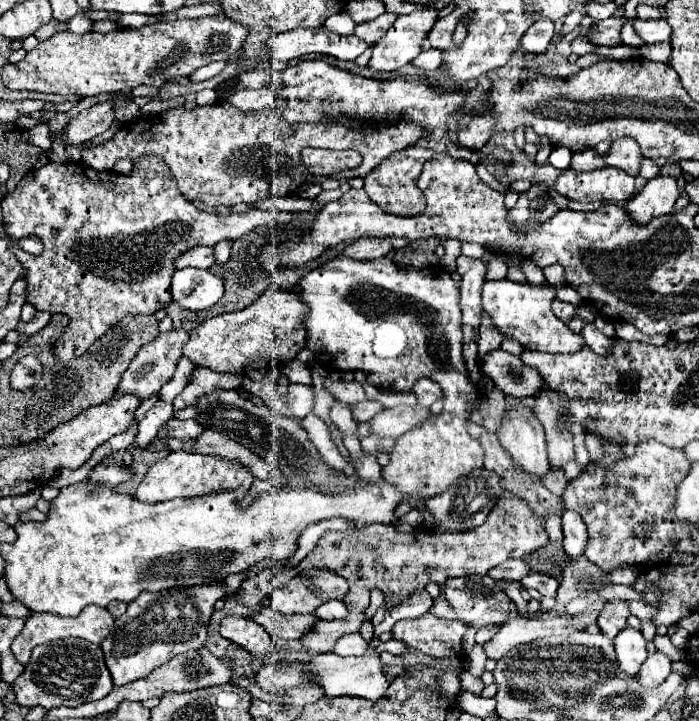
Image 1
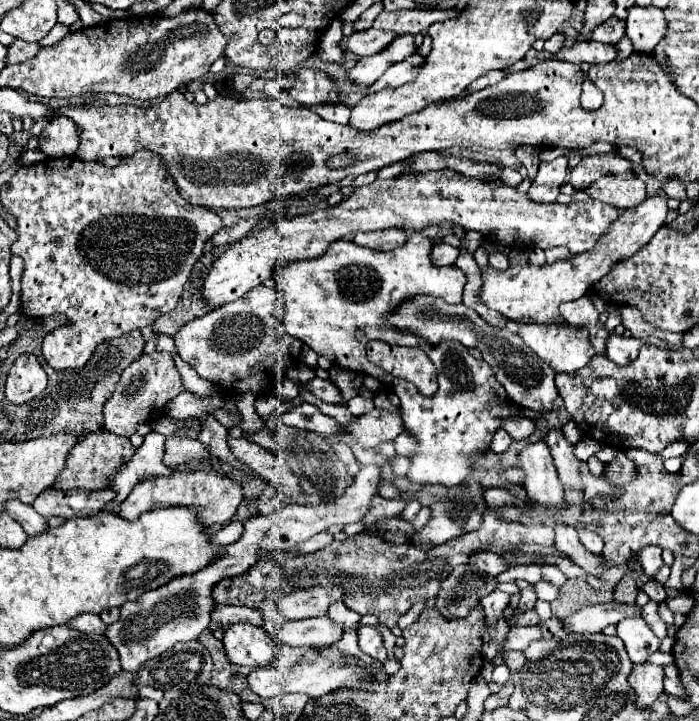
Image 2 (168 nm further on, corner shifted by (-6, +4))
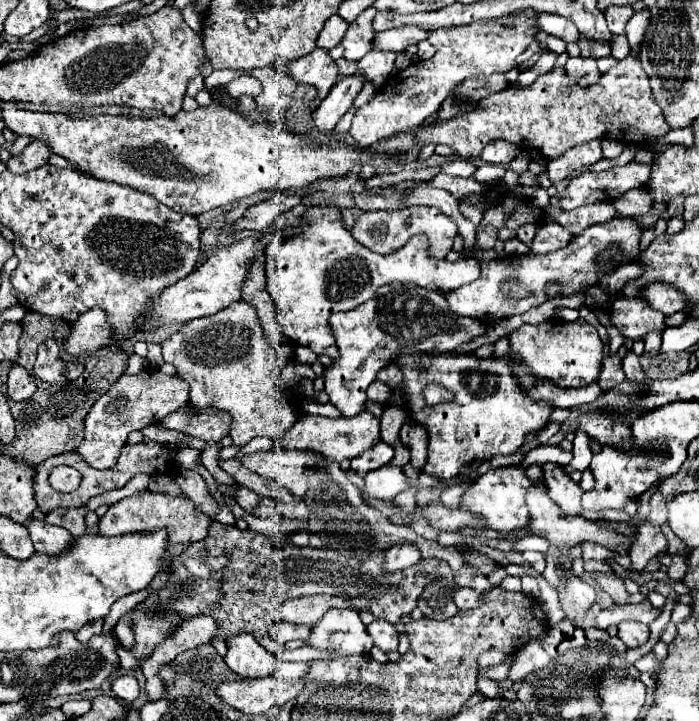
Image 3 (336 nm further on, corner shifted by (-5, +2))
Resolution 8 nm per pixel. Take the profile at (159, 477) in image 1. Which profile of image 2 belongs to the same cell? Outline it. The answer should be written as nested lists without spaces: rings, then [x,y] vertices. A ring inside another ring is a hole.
[[[216,469],[174,471],[170,477],[154,477],[154,479],[146,479],[140,485],[136,485],[136,489],[132,489],[132,493],[120,505],[120,515],[132,521],[144,511],[172,507],[172,505],[194,505],[202,509],[200,521],[206,527],[214,527],[214,525],[228,523],[236,515],[236,509],[242,501],[244,501],[242,483],[228,475],[218,473]]]

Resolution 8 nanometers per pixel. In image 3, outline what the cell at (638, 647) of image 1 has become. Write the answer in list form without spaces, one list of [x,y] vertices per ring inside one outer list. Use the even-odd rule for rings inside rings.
[[[623,621],[617,625],[619,633],[617,637],[627,645],[627,647],[639,647],[649,639],[649,625],[637,623],[637,621]]]

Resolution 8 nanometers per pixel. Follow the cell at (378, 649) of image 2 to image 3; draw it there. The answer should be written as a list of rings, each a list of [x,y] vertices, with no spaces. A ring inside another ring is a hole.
[[[375,619],[371,625],[367,625],[367,631],[369,631],[373,643],[377,647],[381,647],[383,651],[397,649],[399,631],[397,631],[397,627],[393,623],[385,623],[385,619]]]

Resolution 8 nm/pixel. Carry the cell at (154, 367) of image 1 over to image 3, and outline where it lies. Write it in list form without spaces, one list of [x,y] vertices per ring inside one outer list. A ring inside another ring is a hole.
[[[141,371],[139,375],[121,375],[111,389],[95,401],[91,411],[85,417],[85,441],[77,447],[77,453],[95,469],[111,469],[127,435],[131,431],[143,429],[147,425],[159,423],[165,415],[179,411],[189,403],[189,387],[177,375],[163,375],[159,371]]]

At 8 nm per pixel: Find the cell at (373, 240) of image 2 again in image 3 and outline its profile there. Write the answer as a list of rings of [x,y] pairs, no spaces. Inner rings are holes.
[[[407,207],[407,209],[395,209],[395,211],[361,213],[351,231],[353,231],[353,237],[361,245],[365,245],[367,249],[371,249],[379,255],[389,255],[389,253],[401,249],[413,235],[423,233],[431,241],[431,257],[445,259],[445,255],[453,247],[453,239],[457,235],[457,225],[447,215],[443,215],[437,207]]]

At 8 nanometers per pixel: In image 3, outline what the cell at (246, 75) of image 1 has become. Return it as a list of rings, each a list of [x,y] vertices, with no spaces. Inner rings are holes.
[[[237,77],[227,85],[227,91],[231,97],[241,97],[241,95],[251,95],[255,98],[262,92],[262,85],[253,77]]]

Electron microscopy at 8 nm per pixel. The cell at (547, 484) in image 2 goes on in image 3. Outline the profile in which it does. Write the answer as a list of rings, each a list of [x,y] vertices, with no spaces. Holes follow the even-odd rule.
[[[533,485],[527,491],[527,507],[529,507],[529,513],[531,513],[531,529],[533,529],[533,533],[539,535],[539,537],[545,537],[549,541],[549,549],[545,551],[547,567],[543,571],[543,577],[547,579],[547,583],[553,589],[557,589],[559,603],[561,603],[561,607],[563,607],[565,613],[579,613],[579,617],[585,615],[587,609],[595,603],[595,589],[589,587],[583,579],[575,577],[569,571],[571,569],[569,547],[575,545],[575,543],[581,543],[581,541],[593,541],[593,543],[609,547],[609,551],[615,551],[617,547],[623,547],[623,543],[627,543],[627,537],[621,535],[621,533],[615,533],[615,531],[607,531],[607,529],[595,525],[593,521],[589,523],[583,517],[563,517],[561,511],[559,511],[559,507],[547,495],[545,485]]]

